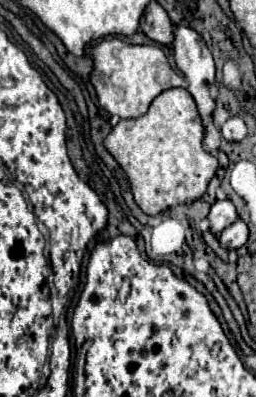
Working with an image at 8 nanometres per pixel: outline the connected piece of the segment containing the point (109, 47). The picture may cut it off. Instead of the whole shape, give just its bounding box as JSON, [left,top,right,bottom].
[90,39,188,119]

